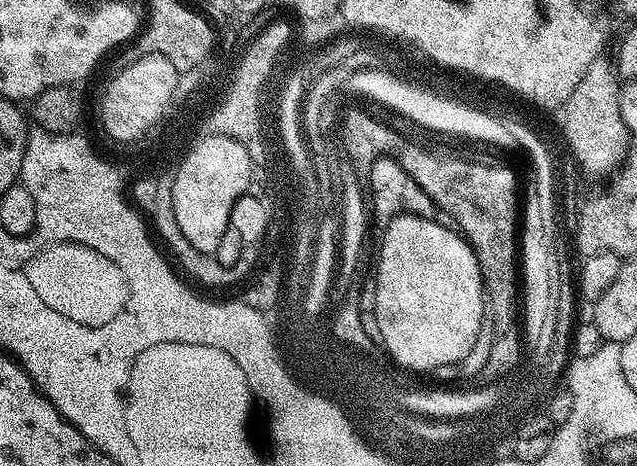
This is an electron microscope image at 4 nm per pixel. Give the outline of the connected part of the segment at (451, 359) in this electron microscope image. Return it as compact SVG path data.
M395 217L393 221L385 226L386 234L382 237L382 250L378 253L378 274L374 277L374 289L372 295L376 299L376 305L373 309L376 319L379 320L380 335L382 336L381 344L384 346L386 353L394 365L407 369L430 369L437 371L441 365L457 365L463 361L474 345L479 344L484 329L484 290L482 287L482 272L478 266L476 255L471 251L470 245L466 242L465 237L453 228L445 229L438 222L438 219L428 217Z

